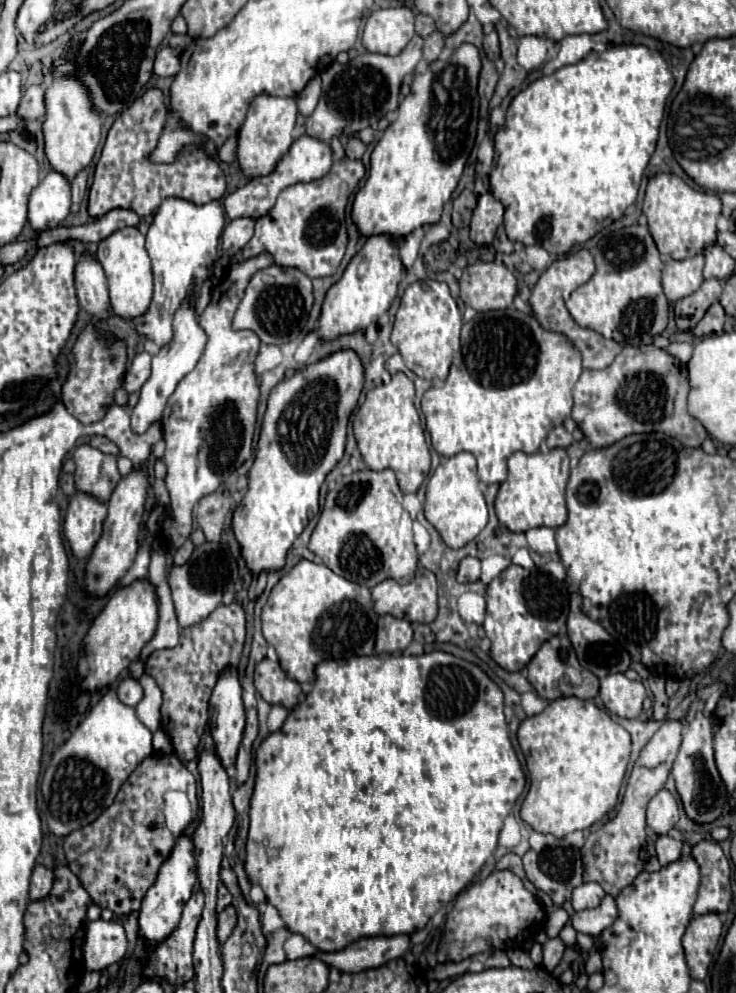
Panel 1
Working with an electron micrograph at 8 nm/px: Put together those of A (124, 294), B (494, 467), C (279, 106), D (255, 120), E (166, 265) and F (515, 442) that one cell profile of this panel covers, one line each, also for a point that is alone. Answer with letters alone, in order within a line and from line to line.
A
B F
C D
E

